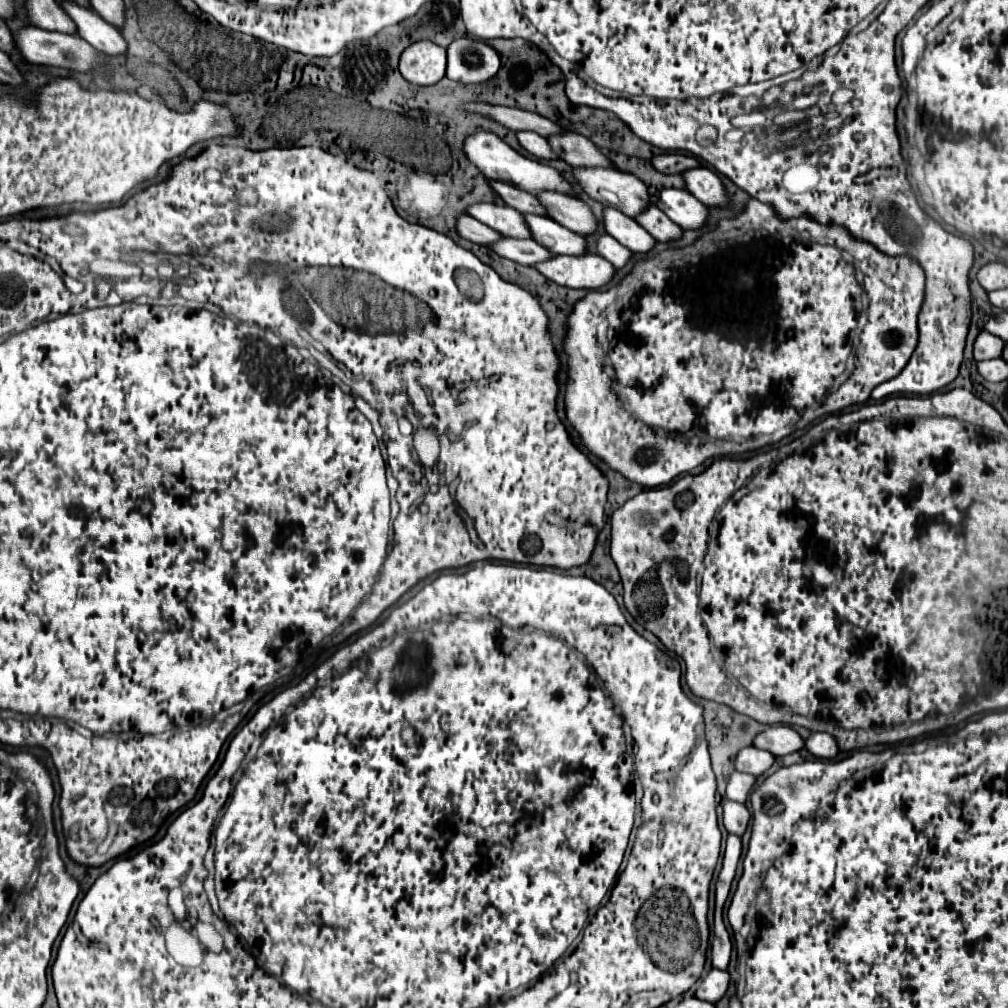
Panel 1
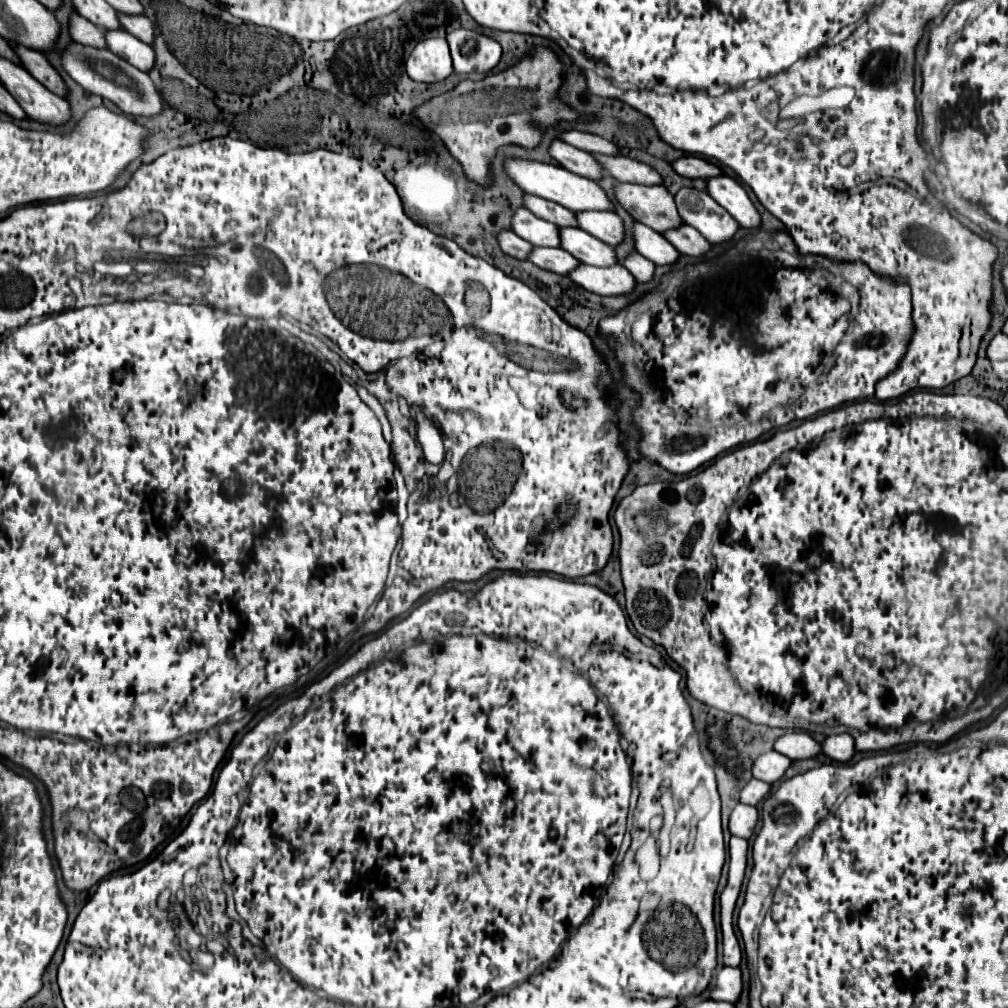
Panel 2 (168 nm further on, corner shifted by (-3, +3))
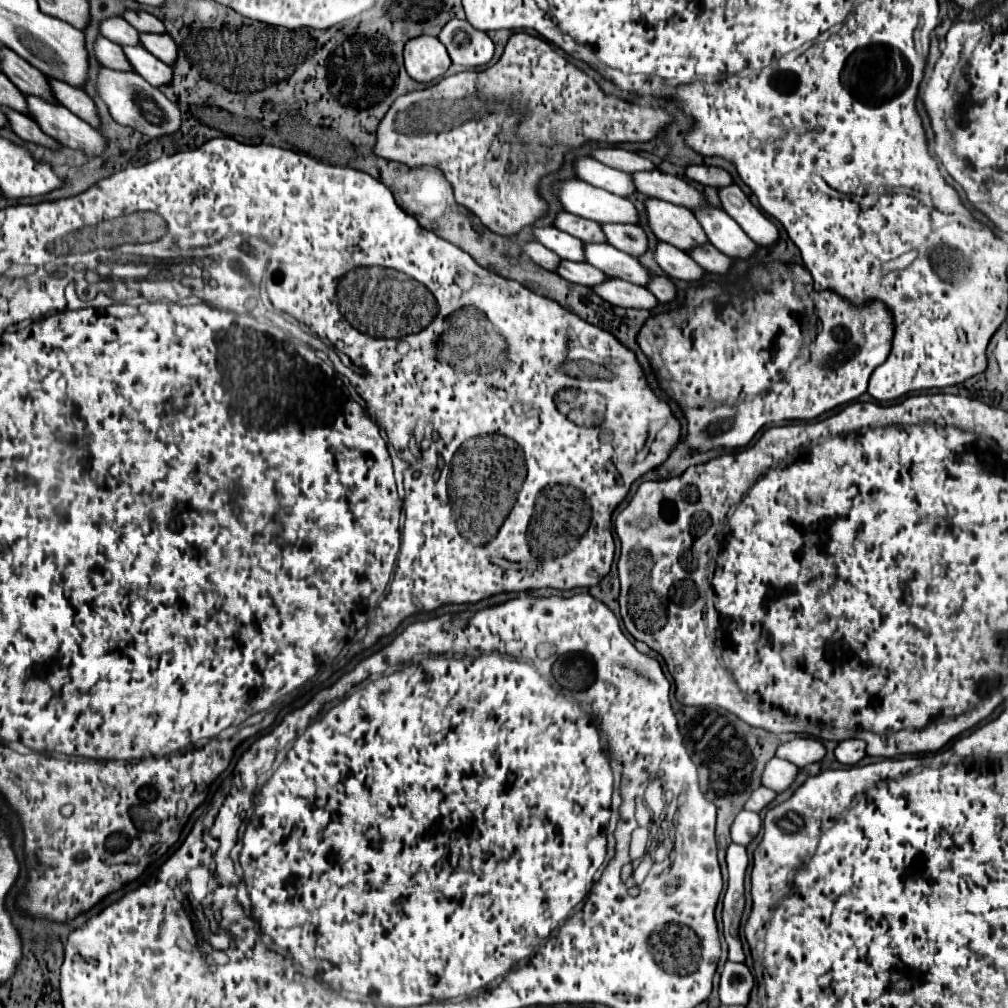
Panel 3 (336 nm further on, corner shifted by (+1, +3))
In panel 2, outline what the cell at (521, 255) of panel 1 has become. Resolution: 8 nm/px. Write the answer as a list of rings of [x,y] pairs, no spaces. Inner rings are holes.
[[[534,247],[528,261],[558,275],[568,275],[572,269],[576,269],[576,265],[580,265],[580,261],[576,261],[576,257],[572,257],[568,251],[552,247]]]

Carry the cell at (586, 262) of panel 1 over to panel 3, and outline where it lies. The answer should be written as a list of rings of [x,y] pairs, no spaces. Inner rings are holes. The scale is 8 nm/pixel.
[[[606,277],[602,283],[594,285],[592,291],[600,295],[604,301],[620,307],[636,307],[636,309],[652,309],[658,301],[648,293],[648,289],[622,281],[618,277]]]

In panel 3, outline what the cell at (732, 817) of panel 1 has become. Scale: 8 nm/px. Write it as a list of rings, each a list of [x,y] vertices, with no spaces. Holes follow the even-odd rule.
[[[742,809],[742,811],[736,815],[736,819],[734,819],[732,827],[730,827],[732,841],[734,841],[734,843],[740,843],[740,845],[748,845],[748,843],[758,835],[760,825],[762,825],[762,821],[760,821],[758,813]]]

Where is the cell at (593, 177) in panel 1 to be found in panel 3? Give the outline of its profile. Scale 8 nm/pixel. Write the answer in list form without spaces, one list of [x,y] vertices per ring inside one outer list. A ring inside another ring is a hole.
[[[646,197],[644,207],[648,225],[660,241],[666,241],[682,251],[688,251],[708,241],[690,209],[656,197]]]

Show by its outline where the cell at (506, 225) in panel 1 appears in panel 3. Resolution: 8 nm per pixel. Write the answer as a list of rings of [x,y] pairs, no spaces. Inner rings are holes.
[[[532,227],[532,237],[562,259],[584,261],[584,253],[580,249],[582,241],[556,227]]]

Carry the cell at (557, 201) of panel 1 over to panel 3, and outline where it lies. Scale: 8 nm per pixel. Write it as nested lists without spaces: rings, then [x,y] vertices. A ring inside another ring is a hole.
[[[602,223],[602,233],[606,235],[606,241],[632,255],[632,257],[640,257],[646,251],[646,235],[638,225],[626,225],[626,223]]]

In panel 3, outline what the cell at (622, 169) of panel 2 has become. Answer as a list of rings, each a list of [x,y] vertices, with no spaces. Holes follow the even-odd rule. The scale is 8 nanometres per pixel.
[[[658,169],[632,173],[632,181],[636,185],[636,191],[646,197],[660,197],[668,203],[682,205],[688,209],[696,209],[696,205],[706,203],[702,193],[692,185],[688,185],[684,179],[672,177]]]

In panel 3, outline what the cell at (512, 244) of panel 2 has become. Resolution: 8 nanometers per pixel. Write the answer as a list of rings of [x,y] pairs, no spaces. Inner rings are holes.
[[[528,241],[522,247],[522,253],[526,253],[534,263],[538,263],[540,267],[548,269],[548,271],[556,271],[556,261],[560,261],[560,257],[556,257],[556,253],[552,253],[550,249],[546,249],[544,245],[536,243],[536,241]]]

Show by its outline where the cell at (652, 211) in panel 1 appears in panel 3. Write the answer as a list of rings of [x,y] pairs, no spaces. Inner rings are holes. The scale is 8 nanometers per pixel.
[[[704,243],[698,247],[692,247],[688,251],[688,255],[706,271],[710,273],[726,273],[730,269],[730,257],[726,257],[724,253],[720,253],[712,243]]]

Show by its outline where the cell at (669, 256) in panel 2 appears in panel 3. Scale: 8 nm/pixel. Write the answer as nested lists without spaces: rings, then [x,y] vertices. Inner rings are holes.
[[[658,241],[654,249],[654,259],[662,267],[662,271],[672,279],[696,281],[704,275],[704,269],[700,269],[700,265],[696,265],[684,251],[664,241]]]

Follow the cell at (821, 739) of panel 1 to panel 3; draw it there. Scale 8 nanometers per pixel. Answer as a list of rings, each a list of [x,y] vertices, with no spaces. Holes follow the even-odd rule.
[[[846,739],[846,741],[840,741],[834,749],[834,755],[840,763],[844,765],[854,765],[858,763],[866,753],[864,753],[864,741],[860,739]]]

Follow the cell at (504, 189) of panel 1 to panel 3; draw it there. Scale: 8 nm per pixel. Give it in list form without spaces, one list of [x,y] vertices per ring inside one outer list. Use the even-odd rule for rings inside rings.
[[[560,211],[556,215],[554,227],[578,237],[580,241],[588,241],[588,243],[604,243],[606,241],[606,237],[604,237],[604,233],[600,233],[600,225],[596,221],[576,217],[576,215],[566,213],[566,211]]]

